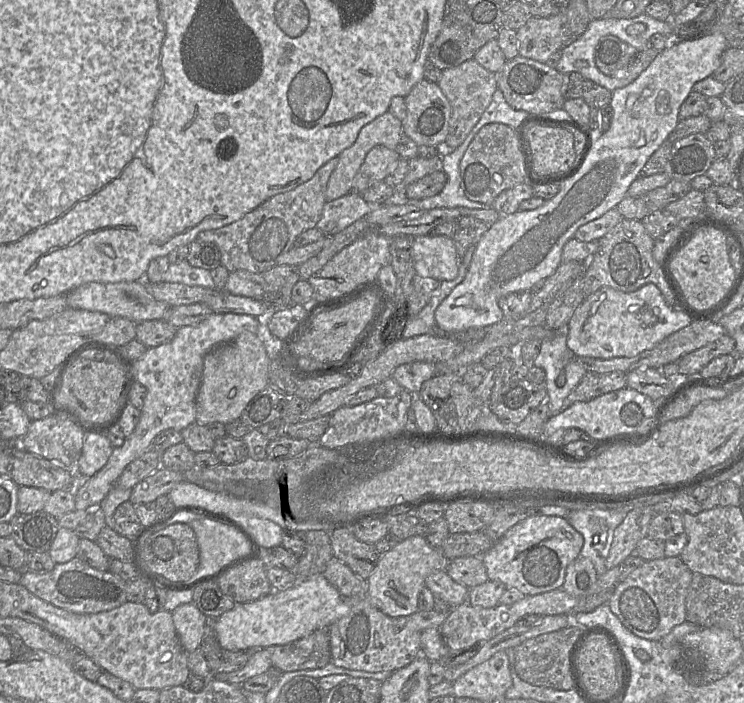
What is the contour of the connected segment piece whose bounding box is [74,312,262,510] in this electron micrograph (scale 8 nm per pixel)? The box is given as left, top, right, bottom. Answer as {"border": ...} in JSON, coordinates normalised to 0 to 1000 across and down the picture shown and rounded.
{"border":[[[284,445],[278,452],[263,462],[247,464],[238,468],[235,478],[227,486],[214,492],[199,495],[198,499],[175,519],[177,545],[192,548],[198,558],[187,599],[176,619],[168,623],[167,630],[152,639],[144,660],[121,680],[103,677],[99,693],[101,725],[116,725],[134,718],[151,693],[156,688],[161,676],[181,653],[204,636],[204,627],[215,615],[234,610],[243,615],[263,597],[263,563],[272,538],[273,512],[286,495],[313,485],[327,471],[351,474],[351,454],[332,447],[316,445]]]}

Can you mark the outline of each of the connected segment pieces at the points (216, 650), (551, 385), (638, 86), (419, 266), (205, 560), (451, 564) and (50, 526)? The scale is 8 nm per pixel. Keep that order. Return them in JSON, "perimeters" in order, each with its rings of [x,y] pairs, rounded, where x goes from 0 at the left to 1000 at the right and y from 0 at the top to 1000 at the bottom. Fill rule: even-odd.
{"perimeters":[[[[277,878],[269,922],[284,952],[284,959],[319,954],[331,946],[341,925],[300,923],[292,910],[290,881]]],[[[757,464],[738,479],[728,482],[724,504],[716,519],[733,528],[733,552],[737,560],[737,579],[739,592],[749,589],[763,560],[778,546],[789,528],[774,515],[774,506],[762,492],[763,465]]],[[[958,47],[938,55],[925,55],[888,73],[872,94],[847,119],[823,131],[820,151],[824,165],[820,179],[804,192],[781,236],[767,253],[755,259],[751,273],[716,299],[696,299],[673,306],[648,334],[637,357],[624,398],[587,437],[583,451],[589,471],[598,477],[624,474],[629,468],[649,467],[673,457],[676,442],[669,434],[673,422],[696,414],[715,414],[741,393],[755,374],[755,354],[772,337],[776,326],[828,296],[874,222],[898,198],[913,174],[917,147],[931,129],[935,117],[957,108],[968,94],[978,57],[970,47]]],[[[581,331],[555,339],[554,368],[562,391],[591,401],[612,397],[621,370],[608,339]]],[[[266,737],[254,748],[262,757],[269,787],[267,805],[249,831],[292,814],[301,804],[336,785],[333,768],[317,752],[300,744]]],[[[625,791],[599,798],[597,809],[610,826],[630,838],[657,825],[647,791]]],[[[60,727],[23,731],[16,740],[16,767],[34,784],[65,785],[81,752],[78,738]]]]}

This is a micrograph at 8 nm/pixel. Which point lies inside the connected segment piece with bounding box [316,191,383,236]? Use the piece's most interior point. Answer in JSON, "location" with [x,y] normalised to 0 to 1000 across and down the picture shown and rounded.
{"location":[454,304]}

